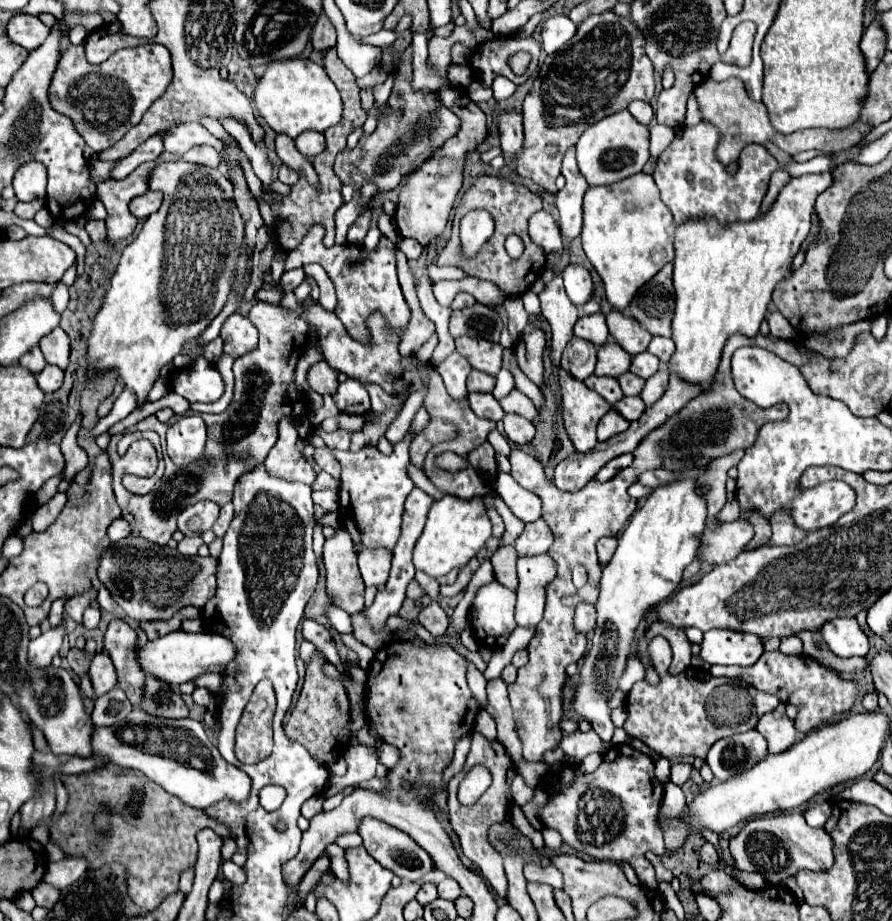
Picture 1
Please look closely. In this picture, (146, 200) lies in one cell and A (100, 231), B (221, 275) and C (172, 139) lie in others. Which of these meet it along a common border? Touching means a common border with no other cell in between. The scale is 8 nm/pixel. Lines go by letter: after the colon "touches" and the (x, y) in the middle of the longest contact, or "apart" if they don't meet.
A: apart
B: touches (161, 201)
C: apart

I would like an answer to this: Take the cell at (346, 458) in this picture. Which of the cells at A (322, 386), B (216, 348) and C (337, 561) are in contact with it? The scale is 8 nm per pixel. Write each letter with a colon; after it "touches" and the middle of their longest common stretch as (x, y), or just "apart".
A: apart
B: apart
C: touches (351, 537)

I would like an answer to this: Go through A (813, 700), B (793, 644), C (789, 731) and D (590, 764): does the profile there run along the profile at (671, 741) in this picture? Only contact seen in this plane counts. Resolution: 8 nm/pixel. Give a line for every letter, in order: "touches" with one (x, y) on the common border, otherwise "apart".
A: touches (745, 684)
B: apart
C: touches (765, 714)
D: apart

